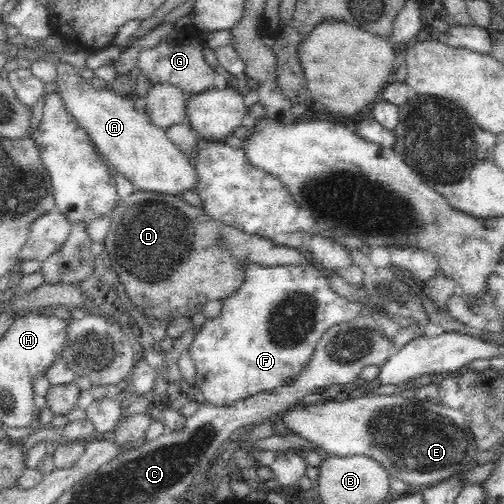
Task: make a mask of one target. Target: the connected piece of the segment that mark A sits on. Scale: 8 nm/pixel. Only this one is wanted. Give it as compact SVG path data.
M56 63L57 72L49 90L58 93L64 109L86 130L99 153L137 190L179 195L197 186L197 174L186 155L170 139L165 129L152 124L145 113L138 113L129 97L106 87L92 87L90 79L78 74L70 63Z

